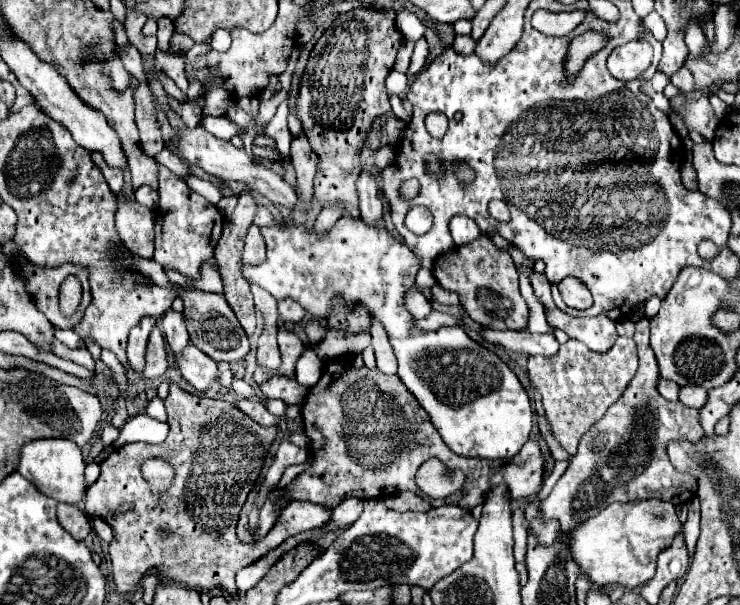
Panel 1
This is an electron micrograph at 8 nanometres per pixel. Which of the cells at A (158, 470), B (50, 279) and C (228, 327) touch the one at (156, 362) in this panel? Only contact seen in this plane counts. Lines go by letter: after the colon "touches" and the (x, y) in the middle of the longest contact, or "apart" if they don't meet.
A: apart
B: apart
C: apart

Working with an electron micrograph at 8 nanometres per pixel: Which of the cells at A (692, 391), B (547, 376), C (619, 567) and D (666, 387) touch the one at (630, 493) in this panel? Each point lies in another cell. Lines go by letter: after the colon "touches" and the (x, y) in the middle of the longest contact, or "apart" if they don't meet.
A: touches (688, 406)
B: touches (613, 402)
C: touches (603, 509)
D: touches (664, 396)

